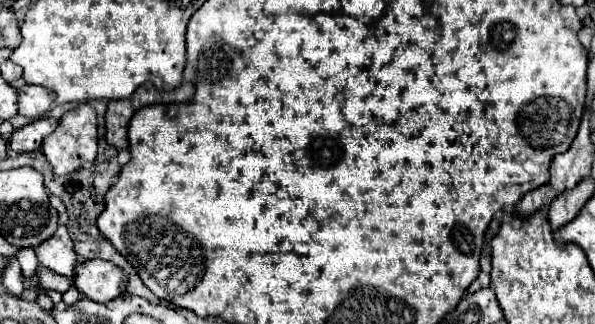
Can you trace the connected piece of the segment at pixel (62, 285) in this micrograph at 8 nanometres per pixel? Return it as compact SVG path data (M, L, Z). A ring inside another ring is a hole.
M41 264L37 266L37 282L39 282L39 288L51 288L51 290L57 290L57 292L65 292L73 284L69 278L63 278L57 272L47 270Z

